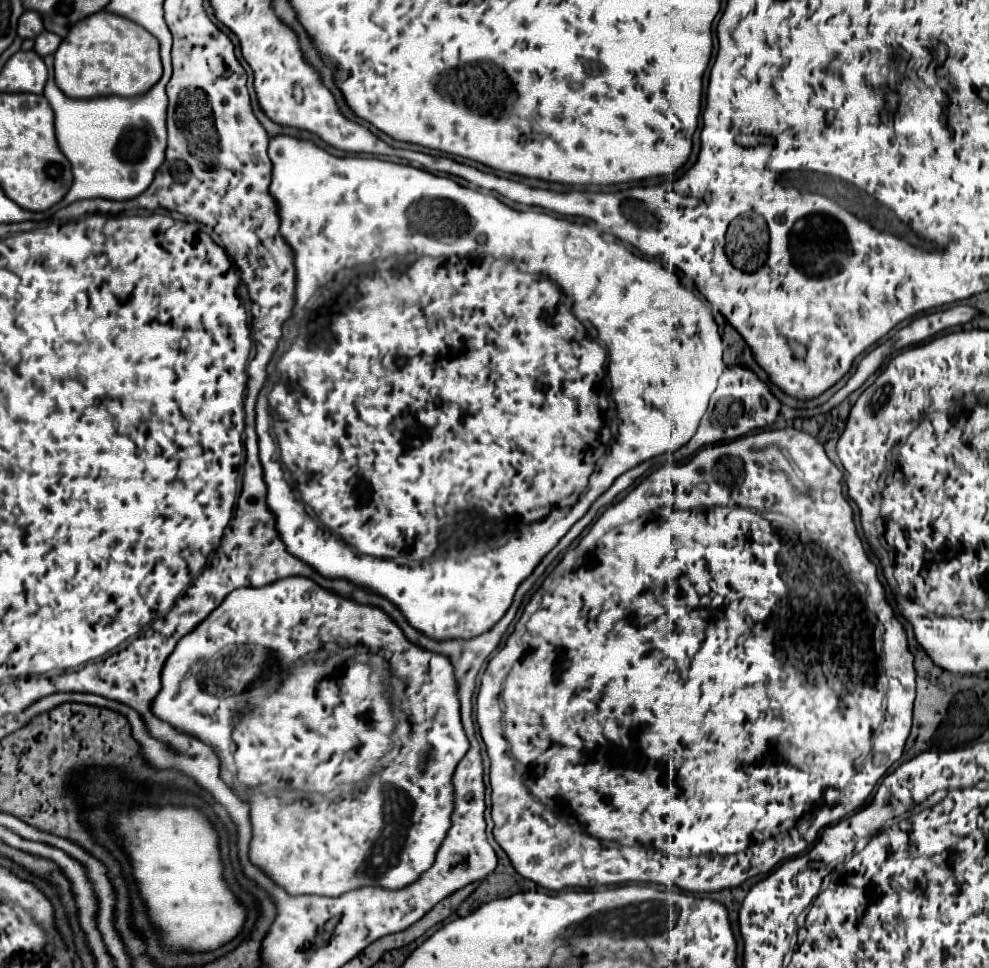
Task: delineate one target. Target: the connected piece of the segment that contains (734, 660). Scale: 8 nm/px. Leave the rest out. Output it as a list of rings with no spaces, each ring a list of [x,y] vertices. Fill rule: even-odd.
[[[794,428],[766,430],[766,432],[758,432],[754,436],[736,438],[732,442],[714,444],[714,446],[698,450],[686,464],[662,466],[660,470],[646,476],[624,500],[610,506],[598,518],[598,522],[590,528],[588,534],[581,538],[578,546],[570,549],[564,555],[560,564],[546,576],[542,586],[533,594],[525,607],[515,625],[514,632],[516,632],[516,628],[522,630],[520,632],[520,644],[522,644],[524,652],[514,662],[512,670],[508,672],[508,676],[502,684],[502,692],[500,692],[502,712],[476,712],[478,726],[480,726],[480,736],[484,740],[484,746],[486,746],[488,758],[490,758],[490,790],[492,790],[490,800],[492,800],[492,820],[494,820],[492,834],[494,834],[494,840],[500,844],[500,848],[508,854],[514,870],[520,876],[524,876],[526,880],[536,882],[538,886],[554,890],[554,892],[558,892],[562,888],[592,888],[592,886],[608,886],[608,884],[625,884],[628,882],[678,886],[678,888],[684,888],[686,892],[718,892],[718,890],[740,886],[744,880],[748,880],[752,876],[768,874],[782,860],[804,852],[816,840],[816,836],[822,828],[826,828],[826,826],[846,818],[848,814],[856,812],[856,808],[860,808],[866,802],[866,798],[872,794],[876,782],[902,756],[906,738],[910,734],[912,702],[914,702],[914,688],[916,688],[916,670],[912,666],[914,656],[908,650],[906,632],[904,632],[902,624],[894,618],[892,608],[886,604],[884,588],[878,580],[876,566],[868,560],[868,556],[864,552],[864,546],[862,546],[862,542],[856,534],[856,526],[852,522],[852,508],[848,504],[848,498],[842,492],[842,472],[828,460],[824,448],[816,442],[814,436],[810,436],[806,432],[800,432],[800,430],[794,430]],[[752,510],[778,510],[780,514],[794,520],[794,524],[796,524],[794,532],[792,534],[780,534],[780,532],[774,534],[774,530],[770,528],[770,522],[764,520],[762,514],[752,512]],[[778,538],[782,538],[782,544],[786,542],[786,548],[804,548],[806,556],[804,554],[790,554],[790,550],[786,550],[786,554],[782,554],[784,546],[778,544]],[[574,820],[582,828],[582,832],[572,830]]]

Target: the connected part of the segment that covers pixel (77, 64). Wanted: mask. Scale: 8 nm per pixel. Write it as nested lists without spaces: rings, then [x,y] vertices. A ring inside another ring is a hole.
[[[96,12],[70,28],[70,34],[62,40],[54,54],[54,72],[58,88],[70,98],[94,98],[94,96],[140,96],[148,92],[162,78],[162,64],[158,54],[158,40],[142,26],[110,14]]]

